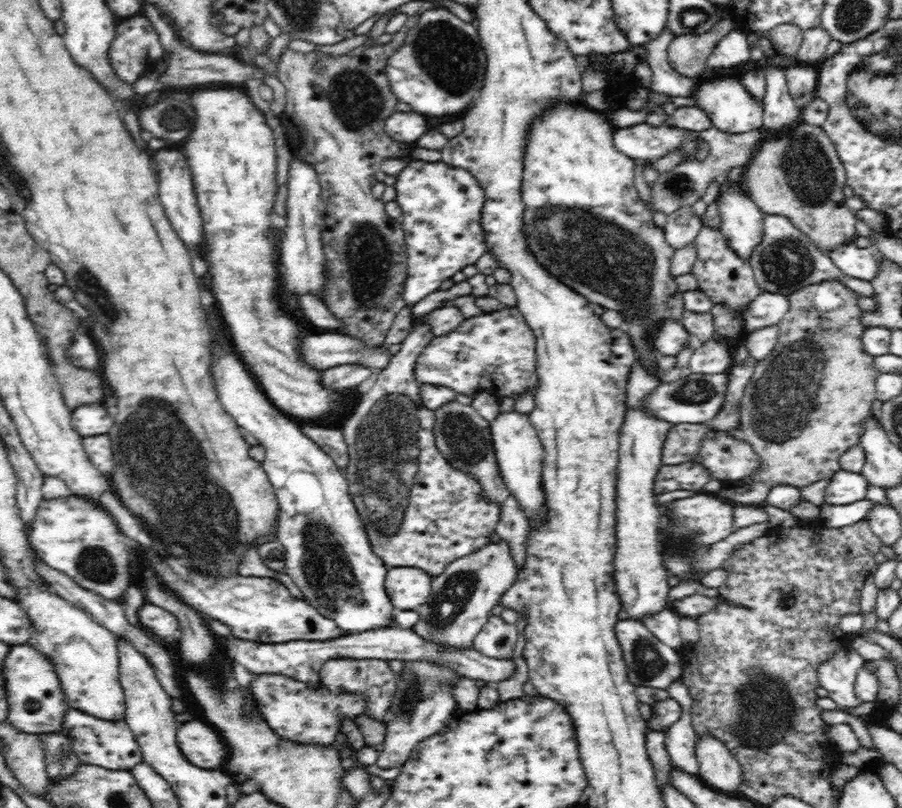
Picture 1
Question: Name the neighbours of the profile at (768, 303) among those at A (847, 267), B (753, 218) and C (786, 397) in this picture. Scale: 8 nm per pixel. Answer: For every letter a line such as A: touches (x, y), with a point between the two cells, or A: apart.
A: apart
B: apart
C: touches (787, 310)

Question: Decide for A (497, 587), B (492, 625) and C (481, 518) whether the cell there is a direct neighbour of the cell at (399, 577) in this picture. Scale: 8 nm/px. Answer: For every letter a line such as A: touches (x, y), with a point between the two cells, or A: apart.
A: touches (428, 596)
B: apart
C: touches (414, 567)

